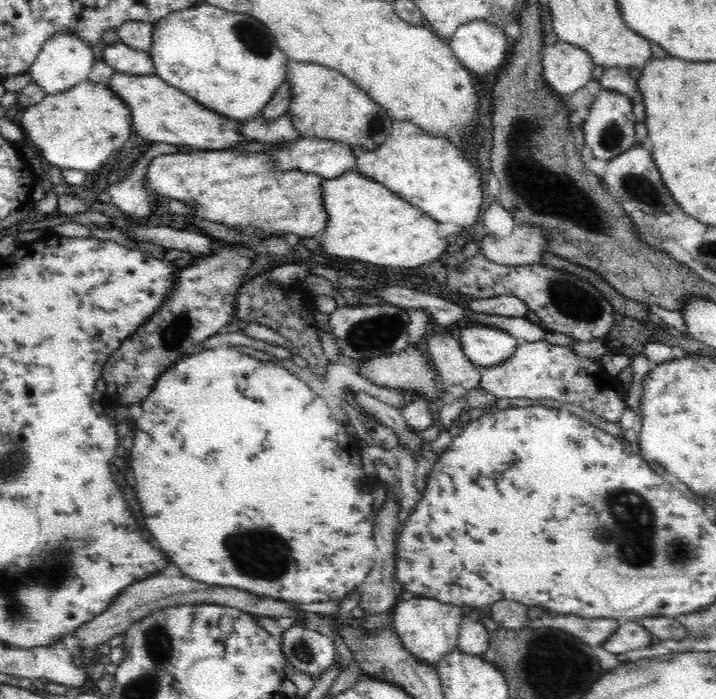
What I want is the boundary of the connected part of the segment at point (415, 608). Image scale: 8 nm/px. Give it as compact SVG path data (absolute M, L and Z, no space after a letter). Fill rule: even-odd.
M410 598L399 600L392 610L392 628L400 637L404 648L420 662L436 667L438 662L452 654L457 648L459 630L463 618L462 608L452 604L442 604L434 599Z

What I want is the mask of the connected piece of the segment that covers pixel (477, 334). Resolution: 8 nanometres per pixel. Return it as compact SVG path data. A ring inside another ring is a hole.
M482 323L462 328L458 340L468 360L482 368L504 362L514 354L518 346L518 340L509 332Z

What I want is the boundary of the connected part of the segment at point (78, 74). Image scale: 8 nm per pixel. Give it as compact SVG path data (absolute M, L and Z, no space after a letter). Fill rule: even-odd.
M56 34L42 46L28 74L32 76L33 83L44 89L46 95L56 95L89 80L95 62L94 52L88 42L79 36Z

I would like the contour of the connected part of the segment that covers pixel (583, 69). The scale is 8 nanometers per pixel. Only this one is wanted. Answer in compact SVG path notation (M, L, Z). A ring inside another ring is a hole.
M562 41L543 46L542 67L546 85L562 98L589 84L595 68L588 52Z

